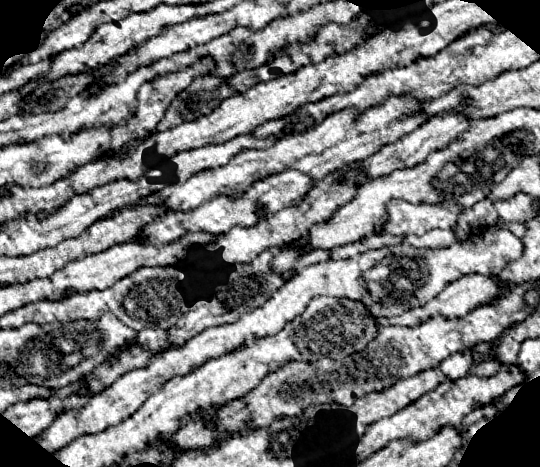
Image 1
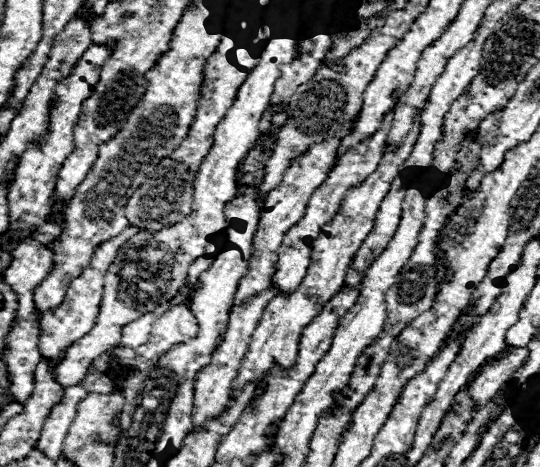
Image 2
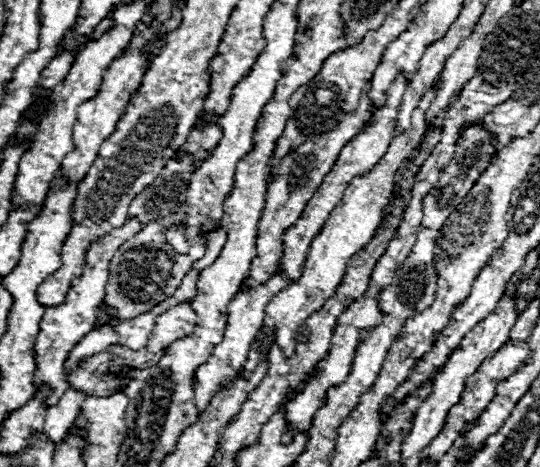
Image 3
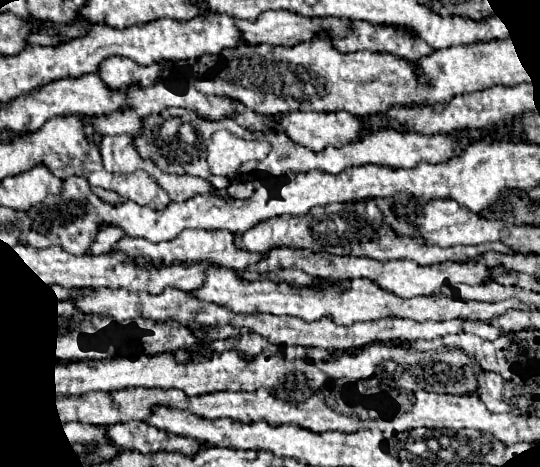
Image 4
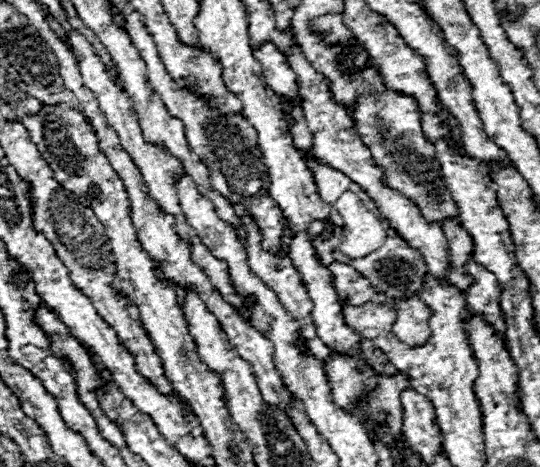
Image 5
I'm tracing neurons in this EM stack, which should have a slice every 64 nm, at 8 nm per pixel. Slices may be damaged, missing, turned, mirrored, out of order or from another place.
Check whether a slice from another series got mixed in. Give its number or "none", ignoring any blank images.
none

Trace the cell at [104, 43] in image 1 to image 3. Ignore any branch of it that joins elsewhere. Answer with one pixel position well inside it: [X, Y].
[492, 334]

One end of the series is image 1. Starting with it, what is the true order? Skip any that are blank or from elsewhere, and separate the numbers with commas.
1, 2, 3, 4, 5

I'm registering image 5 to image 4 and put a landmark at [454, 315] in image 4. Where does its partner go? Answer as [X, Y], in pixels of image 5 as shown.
[110, 111]

